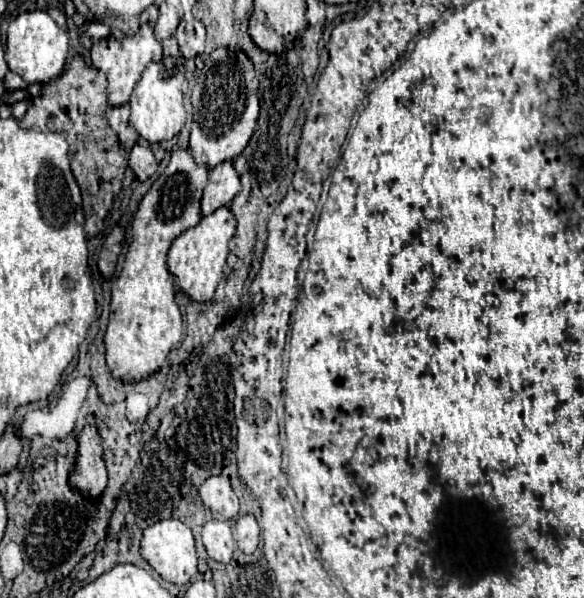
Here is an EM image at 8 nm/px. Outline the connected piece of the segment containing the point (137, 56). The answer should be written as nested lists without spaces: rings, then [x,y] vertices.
[[[145,22],[139,32],[135,36],[125,36],[121,40],[117,38],[105,38],[99,44],[95,44],[91,48],[91,66],[99,72],[103,72],[109,80],[107,86],[107,94],[109,94],[109,104],[111,106],[123,106],[129,102],[129,96],[135,88],[135,84],[139,82],[143,68],[149,62],[159,62],[163,58],[163,50],[161,50],[161,42],[155,38],[153,28]]]

